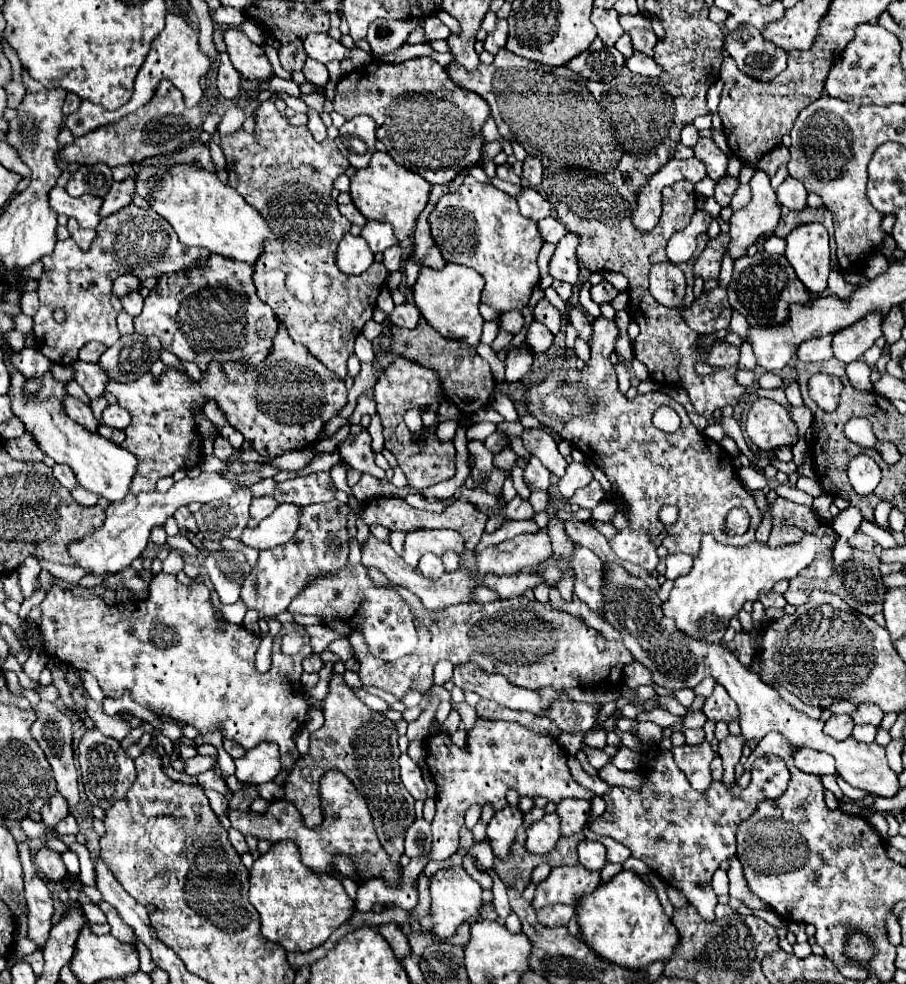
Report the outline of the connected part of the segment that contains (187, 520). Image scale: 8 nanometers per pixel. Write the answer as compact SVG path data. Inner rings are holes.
M179 508L177 512L175 512L175 520L177 520L177 524L179 524L179 530L197 530L197 524L195 524L195 518L193 518L193 514L191 514L191 510L189 508Z

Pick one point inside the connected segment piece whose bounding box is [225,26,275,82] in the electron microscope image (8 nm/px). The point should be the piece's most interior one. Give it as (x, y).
(248, 58)

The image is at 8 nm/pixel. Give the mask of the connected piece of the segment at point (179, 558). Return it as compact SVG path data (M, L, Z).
M171 550L167 560L163 562L163 572L167 574L179 574L185 566L185 560L183 560L183 554L179 550Z

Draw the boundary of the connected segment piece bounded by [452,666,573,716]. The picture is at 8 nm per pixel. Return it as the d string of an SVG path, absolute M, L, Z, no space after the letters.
M457 666L452 681L461 690L471 690L481 698L495 700L513 710L529 710L535 716L547 716L553 702L573 702L569 694L559 694L549 704L543 704L539 690L511 686L501 674L483 674L477 666Z

